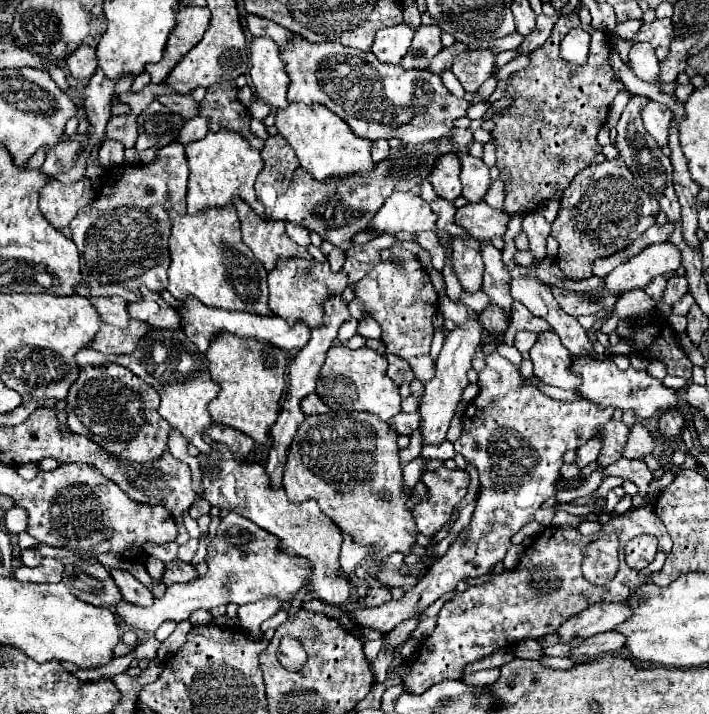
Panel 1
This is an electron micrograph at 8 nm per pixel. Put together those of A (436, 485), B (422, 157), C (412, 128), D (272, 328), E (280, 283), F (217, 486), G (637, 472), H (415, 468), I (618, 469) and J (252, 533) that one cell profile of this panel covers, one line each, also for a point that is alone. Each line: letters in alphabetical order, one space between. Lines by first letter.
A
B
C
D
E
F
G I
H
J

